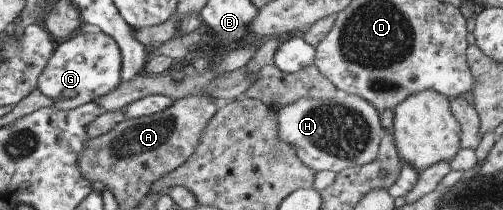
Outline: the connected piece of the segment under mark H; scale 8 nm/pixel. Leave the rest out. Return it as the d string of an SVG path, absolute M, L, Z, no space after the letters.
M339 92L335 98L327 100L298 98L275 112L279 140L295 146L301 162L315 172L340 173L373 162L386 133L375 106L356 94Z

